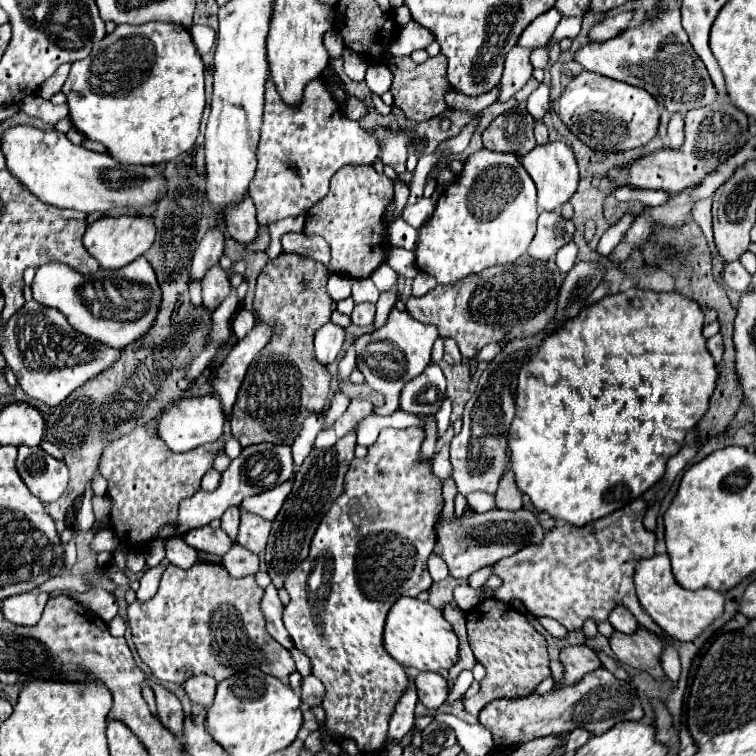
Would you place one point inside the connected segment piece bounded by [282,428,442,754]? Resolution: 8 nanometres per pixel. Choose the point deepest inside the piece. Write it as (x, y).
(372, 546)

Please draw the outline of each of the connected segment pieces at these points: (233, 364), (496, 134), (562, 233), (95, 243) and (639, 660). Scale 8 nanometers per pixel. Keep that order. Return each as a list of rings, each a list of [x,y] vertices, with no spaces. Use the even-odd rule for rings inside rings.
[[[256,322],[254,328],[242,340],[238,340],[238,344],[230,350],[228,358],[220,366],[216,380],[214,380],[214,390],[216,390],[214,394],[222,400],[226,416],[230,416],[230,412],[232,412],[238,388],[244,380],[244,374],[246,374],[252,358],[268,344],[270,338],[272,338],[270,326],[264,322]]]
[[[518,104],[490,122],[482,134],[484,148],[494,152],[508,152],[524,156],[536,146],[534,118],[528,114],[526,104]]]
[[[542,212],[538,218],[538,232],[528,248],[528,254],[538,260],[552,258],[574,236],[572,220],[564,220],[558,212]]]
[[[102,216],[92,222],[84,234],[86,250],[98,260],[100,268],[122,268],[142,256],[154,242],[156,226],[152,216]]]
[[[638,628],[632,634],[622,634],[614,630],[608,642],[622,664],[650,672],[656,680],[666,678],[660,668],[660,652],[664,644],[656,634],[648,632],[646,628]]]

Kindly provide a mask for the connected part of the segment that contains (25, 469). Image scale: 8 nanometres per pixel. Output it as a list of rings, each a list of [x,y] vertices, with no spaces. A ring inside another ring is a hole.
[[[18,446],[16,470],[28,490],[44,504],[58,500],[68,486],[66,464],[46,454],[40,446]]]

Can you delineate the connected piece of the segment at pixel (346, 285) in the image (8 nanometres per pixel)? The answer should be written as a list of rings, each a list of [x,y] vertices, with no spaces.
[[[332,274],[328,280],[328,292],[330,292],[332,300],[336,300],[336,302],[342,298],[348,298],[350,296],[350,282],[346,282],[338,274]]]

